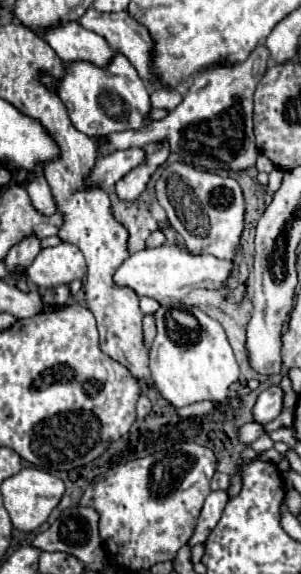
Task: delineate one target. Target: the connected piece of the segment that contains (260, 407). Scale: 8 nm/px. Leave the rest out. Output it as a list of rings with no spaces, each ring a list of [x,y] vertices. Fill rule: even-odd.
[[[273,385],[257,397],[257,403],[253,407],[253,417],[257,423],[267,423],[273,421],[281,411],[283,411],[283,389],[279,385]]]

